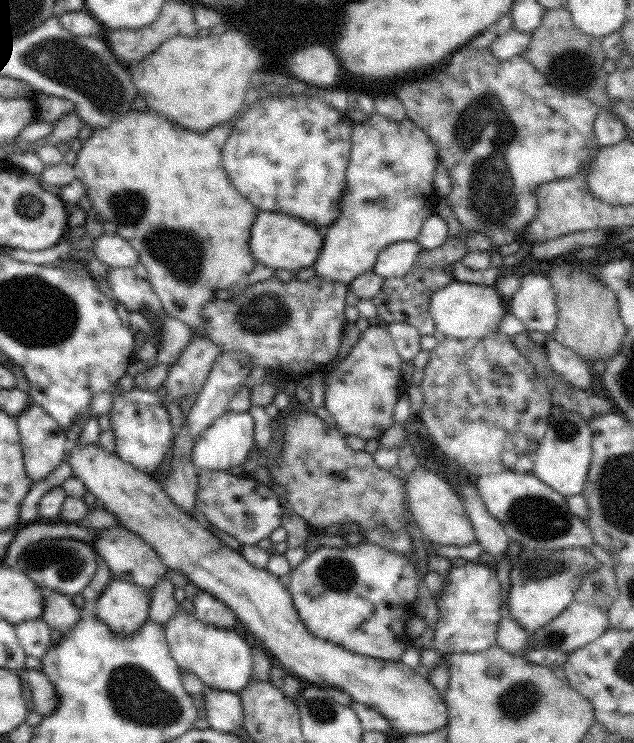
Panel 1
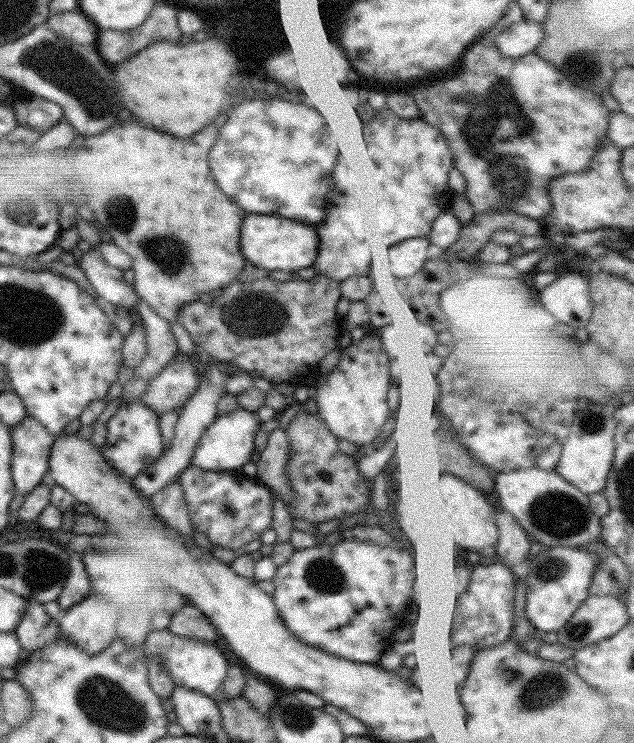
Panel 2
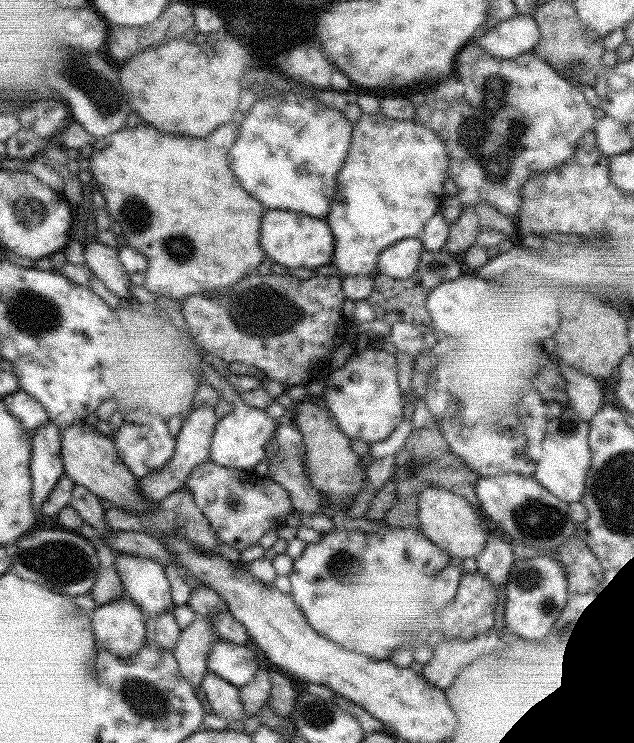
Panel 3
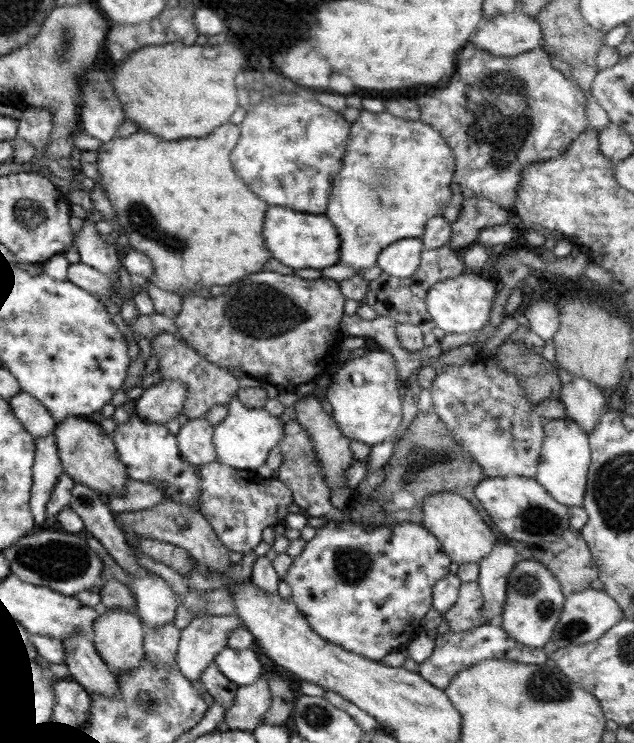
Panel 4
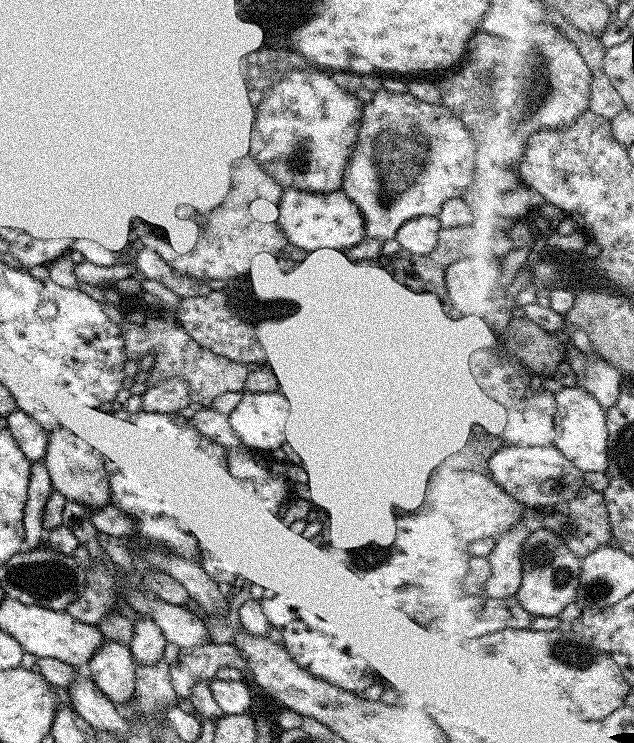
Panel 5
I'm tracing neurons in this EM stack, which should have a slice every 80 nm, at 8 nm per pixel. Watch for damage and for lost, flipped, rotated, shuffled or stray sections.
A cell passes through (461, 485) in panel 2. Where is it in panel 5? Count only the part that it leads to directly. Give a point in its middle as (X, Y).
(482, 512)

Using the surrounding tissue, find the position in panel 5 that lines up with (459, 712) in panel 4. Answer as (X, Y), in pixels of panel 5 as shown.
(442, 731)

